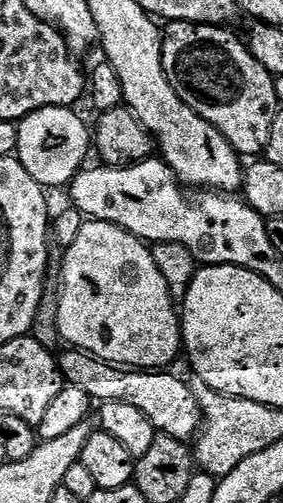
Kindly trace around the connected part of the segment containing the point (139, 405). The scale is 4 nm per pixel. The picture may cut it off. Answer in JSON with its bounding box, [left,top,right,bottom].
[57,348,203,443]

